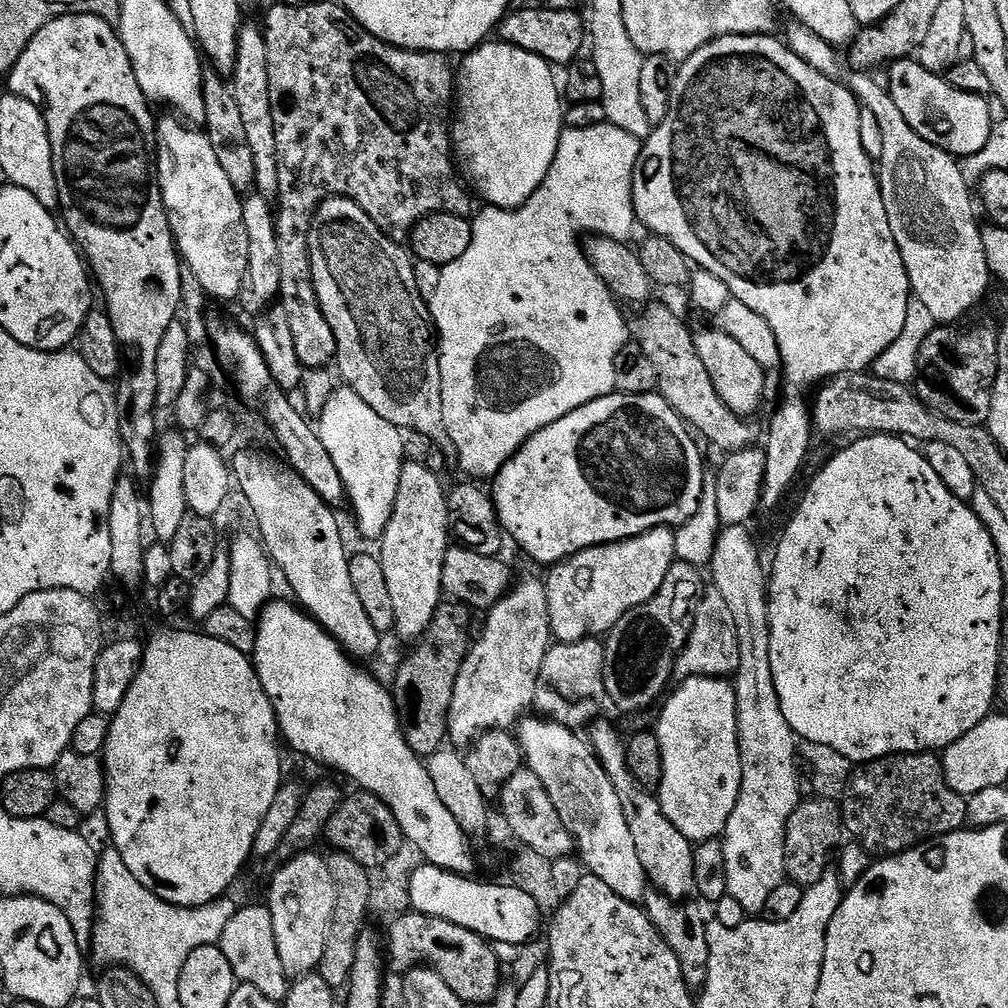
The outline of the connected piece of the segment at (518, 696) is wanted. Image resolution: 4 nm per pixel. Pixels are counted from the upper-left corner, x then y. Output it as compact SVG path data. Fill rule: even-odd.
M524 580L519 584L520 581L511 590L505 592L497 604L487 609L485 616L488 617L484 620L480 641L477 644L475 641L469 647L468 656L458 670L448 711L447 739L453 745L468 746L482 732L511 729L521 716L529 711L527 708L533 707L532 699L536 693L542 658L546 658L554 637L552 627L548 625L548 589L545 581Z

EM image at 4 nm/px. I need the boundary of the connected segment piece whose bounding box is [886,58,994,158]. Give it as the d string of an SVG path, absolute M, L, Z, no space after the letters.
M916 58L897 60L887 72L888 93L894 98L894 106L902 110L902 118L910 122L914 134L957 158L978 154L978 150L986 146L994 117L985 97L966 94L950 86L943 75L926 70Z

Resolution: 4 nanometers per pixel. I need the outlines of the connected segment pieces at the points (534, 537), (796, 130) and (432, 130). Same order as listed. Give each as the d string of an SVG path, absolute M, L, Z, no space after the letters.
M655 391L642 393L638 396L619 394L600 396L594 402L586 402L575 408L570 414L558 418L558 422L535 432L500 467L500 471L491 481L491 484L493 484L492 488L490 487L490 495L501 529L508 536L509 534L512 535L513 542L534 563L548 564L547 566L555 566L561 560L566 560L569 556L576 556L579 552L585 552L588 548L599 548L602 544L617 544L619 540L629 540L635 536L640 536L642 533L650 531L651 528L675 529L691 518L700 504L701 497L706 494L704 462L700 458L700 448L692 440L688 440L684 444L684 439L687 436L690 436L688 425Z
M772 34L723 36L702 46L675 69L666 118L649 131L632 172L632 209L636 211L637 221L645 224L651 235L668 240L697 269L704 269L720 278L728 287L731 299L750 306L754 314L766 318L778 344L785 382L792 388L808 388L811 384L816 386L847 372L871 369L877 358L895 342L898 334L902 334L912 287L902 254L898 254L894 234L890 234L890 218L886 218L877 169L866 150L862 150L858 126L862 111L859 100L843 83L823 76L802 62L802 58L789 50L783 39L776 38Z
M339 3L336 4L304 4L299 8L296 4L276 4L268 12L268 17L262 23L262 31L266 44L266 62L269 68L269 96L270 96L270 115L273 119L274 143L277 147L277 168L278 168L278 188L277 195L274 197L274 219L276 221L276 241L278 242L278 270L280 271L280 295L278 302L286 310L286 322L290 322L290 334L294 334L294 351L298 354L298 362L304 369L327 369L336 359L336 343L334 342L333 331L320 312L320 306L316 302L316 291L312 289L310 279L310 269L308 266L308 230L312 224L312 214L322 200L328 199L329 196L347 196L349 200L362 206L366 214L376 223L382 231L389 234L395 233L395 228L411 229L413 224L427 216L433 216L436 212L449 212L455 216L468 216L473 211L472 204L468 201L469 193L465 185L458 179L454 171L454 157L450 143L450 105L454 100L454 68L448 65L449 57L438 52L412 52L409 48L396 48L393 44L388 44L384 40L379 40L374 34L370 34L366 29L353 20L352 15L347 12Z

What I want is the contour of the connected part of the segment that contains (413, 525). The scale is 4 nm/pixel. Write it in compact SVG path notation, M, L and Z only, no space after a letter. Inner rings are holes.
M405 461L390 522L378 541L378 557L396 619L394 632L404 642L415 642L424 635L442 603L442 562L450 547L450 531L448 498L440 479L425 463Z

